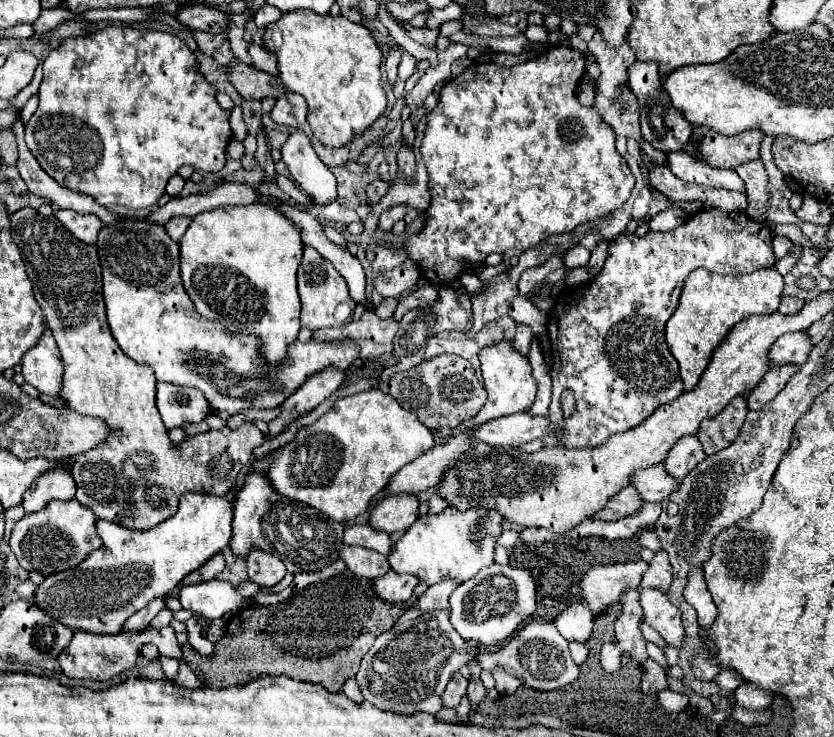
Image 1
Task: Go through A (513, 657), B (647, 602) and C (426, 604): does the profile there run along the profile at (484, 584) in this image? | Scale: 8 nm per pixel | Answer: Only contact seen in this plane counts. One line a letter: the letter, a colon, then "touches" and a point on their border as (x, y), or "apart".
A: touches (519, 628)
B: apart
C: touches (450, 598)

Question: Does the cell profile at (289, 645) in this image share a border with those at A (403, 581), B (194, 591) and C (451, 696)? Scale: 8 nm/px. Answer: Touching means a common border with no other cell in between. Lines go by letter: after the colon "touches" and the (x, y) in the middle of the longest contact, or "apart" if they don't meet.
A: touches (382, 598)
B: touches (241, 608)
C: apart

